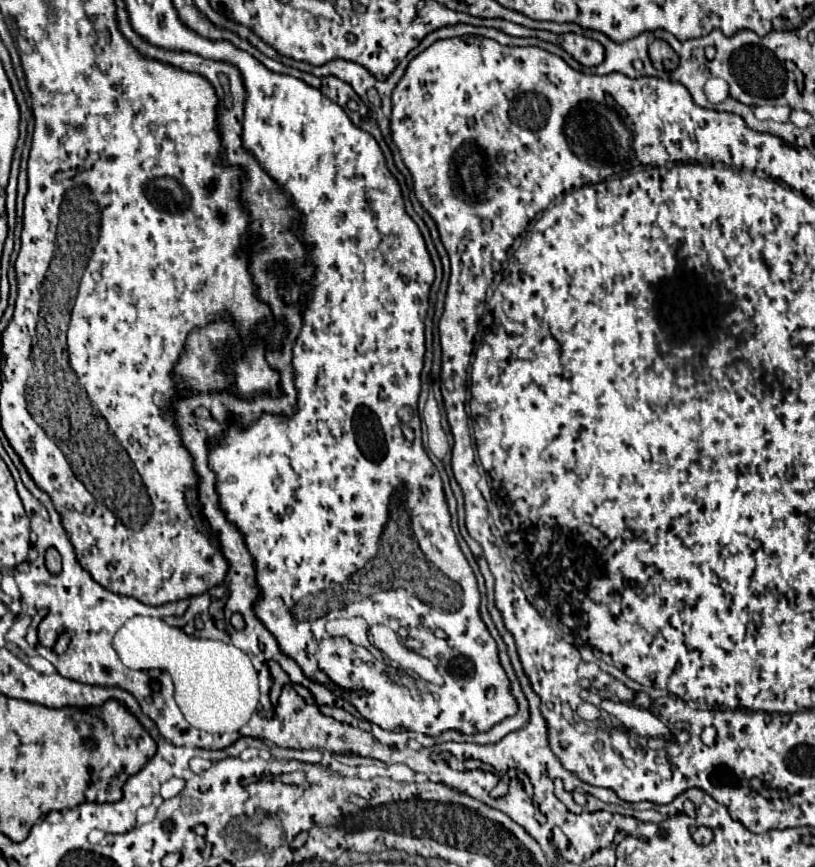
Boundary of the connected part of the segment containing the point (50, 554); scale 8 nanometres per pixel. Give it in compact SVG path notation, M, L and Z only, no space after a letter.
M49 549L45 553L45 565L47 565L49 573L53 573L53 575L61 573L61 557L59 557L59 553L55 549Z

